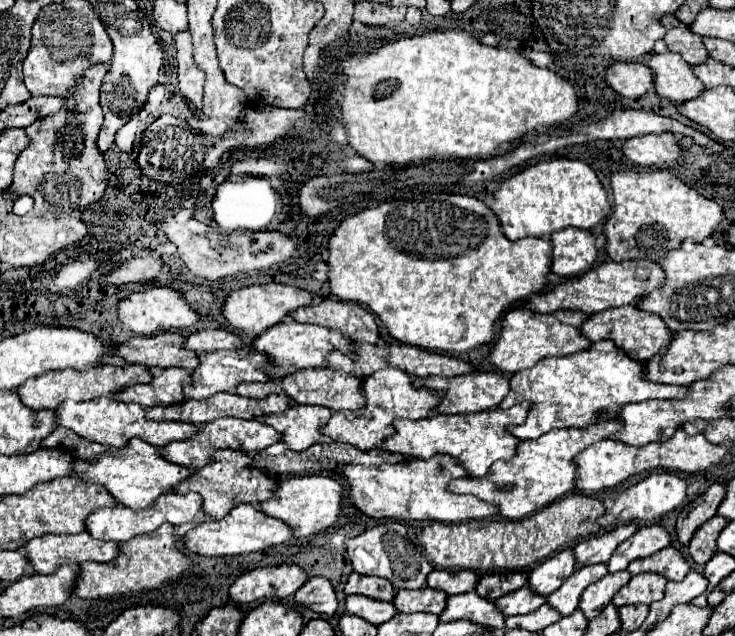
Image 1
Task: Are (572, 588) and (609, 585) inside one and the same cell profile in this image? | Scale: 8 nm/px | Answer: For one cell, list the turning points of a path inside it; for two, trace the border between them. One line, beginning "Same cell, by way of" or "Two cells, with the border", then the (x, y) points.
Two cells, with the border (578, 609), (582, 594), (586, 591), (586, 588), (589, 588), (594, 582), (598, 582), (598, 580), (601, 580), (609, 573)

